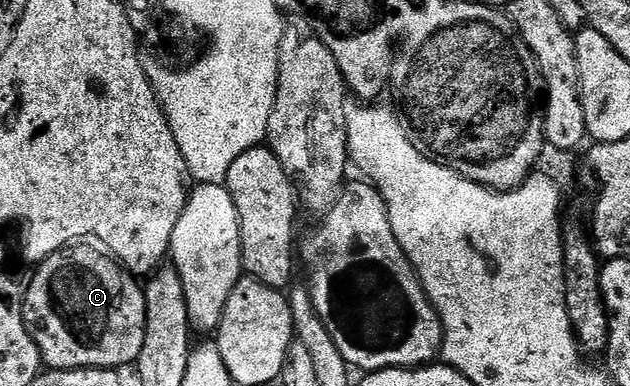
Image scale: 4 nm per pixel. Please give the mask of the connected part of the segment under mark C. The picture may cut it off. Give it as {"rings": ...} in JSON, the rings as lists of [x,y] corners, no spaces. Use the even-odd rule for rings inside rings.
{"rings":[[[75,244],[70,248],[59,250],[56,254],[50,254],[44,262],[38,263],[35,275],[31,278],[31,287],[28,285],[25,290],[25,318],[29,323],[31,335],[35,337],[35,343],[43,352],[43,361],[52,370],[81,370],[84,368],[124,368],[130,364],[138,363],[139,353],[145,344],[145,296],[143,295],[144,287],[137,283],[136,275],[128,274],[122,265],[114,257],[106,253],[98,254],[95,250],[90,250],[90,245]]]}

